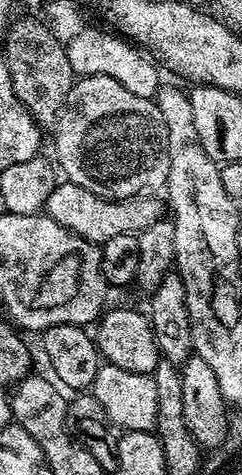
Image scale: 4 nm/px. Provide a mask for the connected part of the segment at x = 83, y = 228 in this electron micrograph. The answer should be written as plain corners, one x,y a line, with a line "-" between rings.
62,179
57,182
46,200
45,216
51,217
60,227
80,235
86,241
101,243
116,235
137,235
164,217
164,201
158,195
129,197
126,201
110,201
76,183

